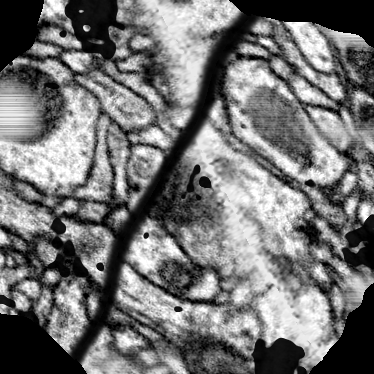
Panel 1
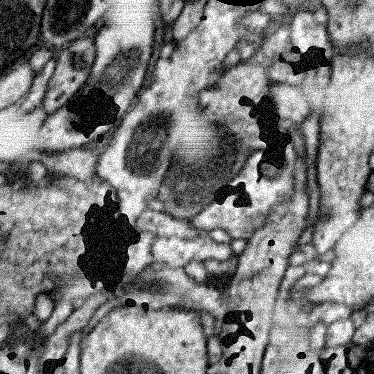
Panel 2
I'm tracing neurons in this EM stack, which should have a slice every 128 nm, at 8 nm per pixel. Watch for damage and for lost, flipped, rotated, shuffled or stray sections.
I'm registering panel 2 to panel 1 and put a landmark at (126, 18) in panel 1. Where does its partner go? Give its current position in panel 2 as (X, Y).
(26, 308)

